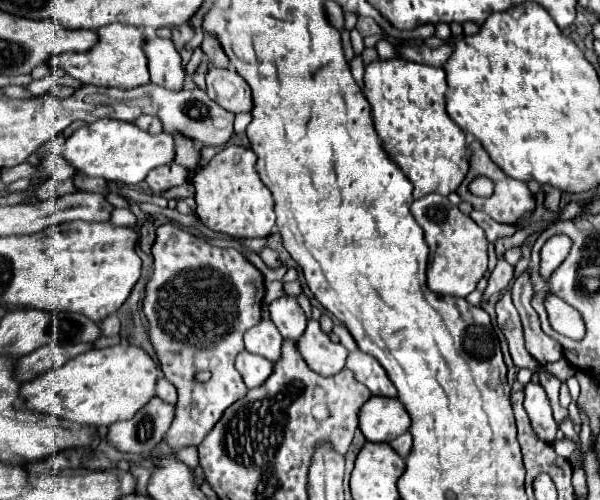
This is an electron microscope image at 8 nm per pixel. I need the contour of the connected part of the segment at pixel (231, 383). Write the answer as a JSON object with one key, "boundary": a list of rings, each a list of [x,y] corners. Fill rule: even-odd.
{"boundary":[[[170,222],[156,228],[156,242],[152,244],[152,256],[154,256],[154,274],[146,286],[142,310],[150,322],[150,342],[160,362],[160,370],[178,388],[176,418],[168,428],[168,432],[164,434],[164,442],[176,452],[186,446],[198,446],[204,440],[204,436],[214,428],[214,424],[220,420],[224,410],[246,394],[246,384],[238,374],[238,370],[234,368],[234,358],[238,352],[244,350],[242,342],[244,332],[260,322],[260,302],[264,298],[266,288],[262,272],[254,264],[250,264],[238,250],[216,248],[206,240]],[[200,370],[208,370],[212,374],[212,378],[206,384],[194,382],[194,374]]]}

